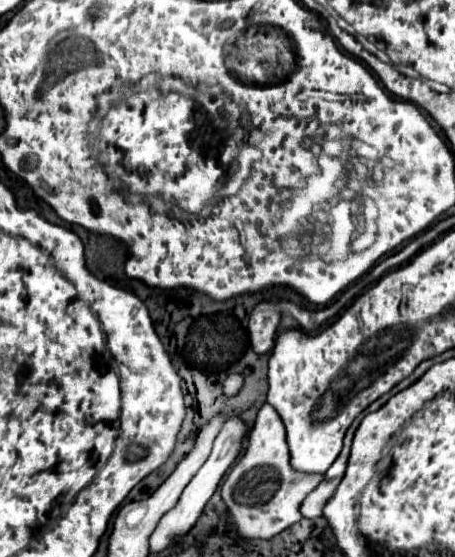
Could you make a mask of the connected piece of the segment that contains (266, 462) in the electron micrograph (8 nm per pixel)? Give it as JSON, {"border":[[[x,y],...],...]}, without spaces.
{"border":[[[263,404],[245,444],[245,454],[229,470],[221,496],[233,516],[235,532],[241,538],[273,538],[289,526],[303,520],[303,500],[325,480],[325,474],[299,474],[291,470],[291,454],[287,450],[287,434],[283,420],[273,406]]]}

